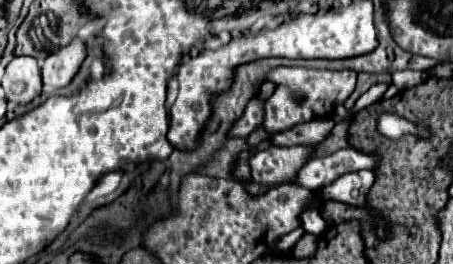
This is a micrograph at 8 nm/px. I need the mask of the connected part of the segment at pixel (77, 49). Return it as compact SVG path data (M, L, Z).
M76 36L76 38L72 38L72 42L68 46L58 50L54 56L50 54L44 60L44 64L42 64L42 82L44 82L44 86L46 88L64 88L64 86L68 86L72 82L72 78L78 74L84 60L86 60L86 42L84 42L84 38Z

